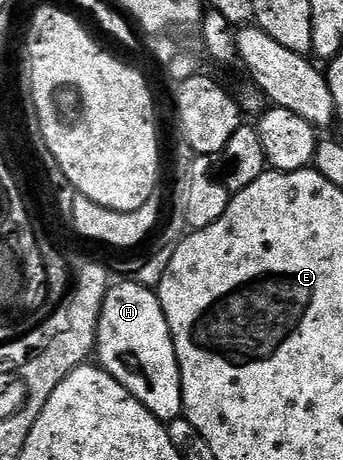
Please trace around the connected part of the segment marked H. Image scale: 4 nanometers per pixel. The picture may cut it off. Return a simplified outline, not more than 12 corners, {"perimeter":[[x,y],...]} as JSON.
{"perimeter":[[151,288],[108,290],[99,364],[159,421],[184,412],[174,339]]}

